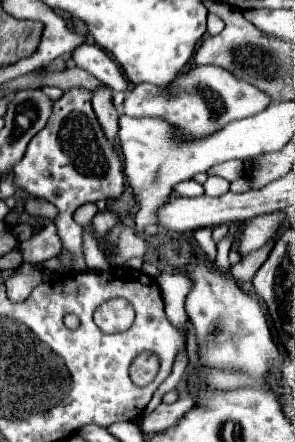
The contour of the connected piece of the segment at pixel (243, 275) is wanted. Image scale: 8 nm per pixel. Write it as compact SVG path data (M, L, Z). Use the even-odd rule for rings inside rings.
M269 240L263 248L255 250L255 252L249 252L247 256L241 256L241 260L231 266L233 278L235 278L237 282L249 282L249 280L255 276L255 272L261 268L261 264L267 260L273 244L275 244L275 242Z

